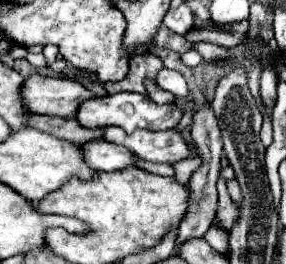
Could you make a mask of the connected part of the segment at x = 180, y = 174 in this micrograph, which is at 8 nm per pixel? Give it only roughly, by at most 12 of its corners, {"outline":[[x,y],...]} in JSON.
{"outline":[[197,157],[173,163],[175,181],[183,185],[199,169]]}

